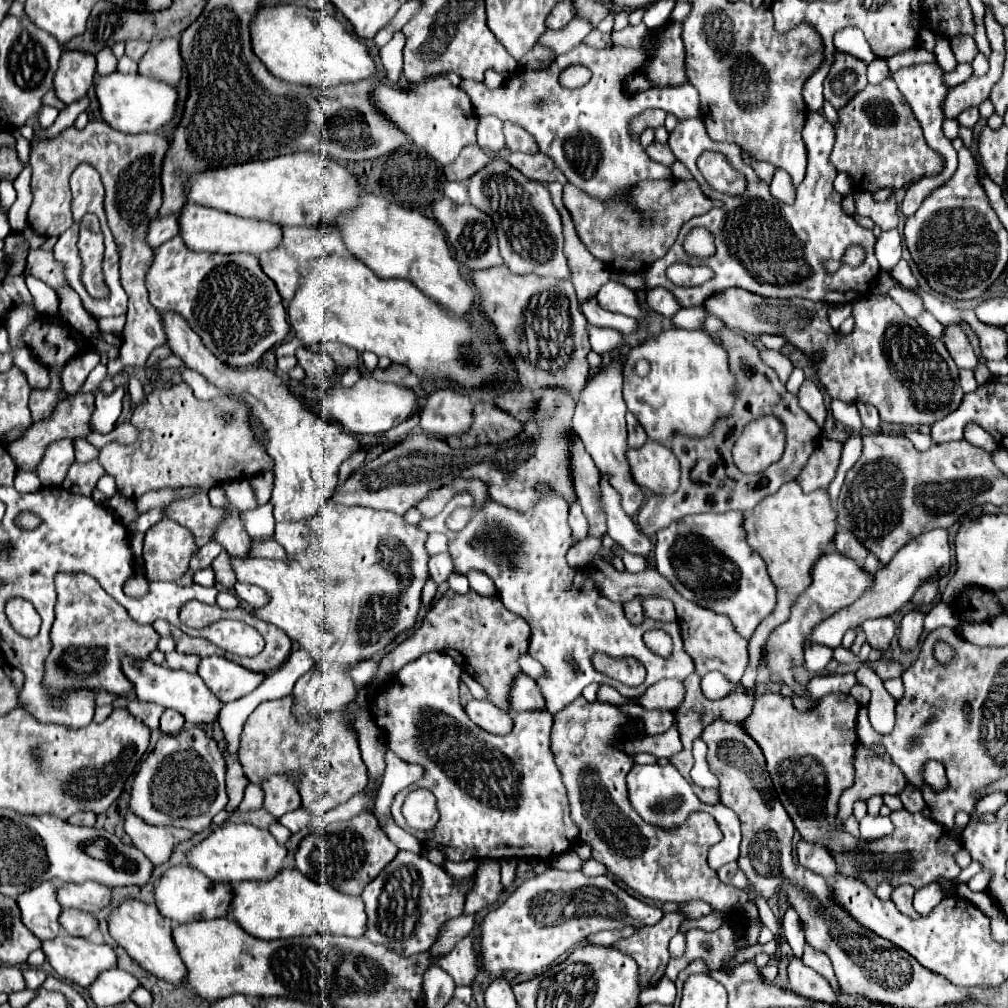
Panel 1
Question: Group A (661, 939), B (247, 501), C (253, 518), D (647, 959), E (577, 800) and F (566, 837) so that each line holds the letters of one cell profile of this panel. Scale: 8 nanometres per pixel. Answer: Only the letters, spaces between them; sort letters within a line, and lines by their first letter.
A D
B
C
E
F

